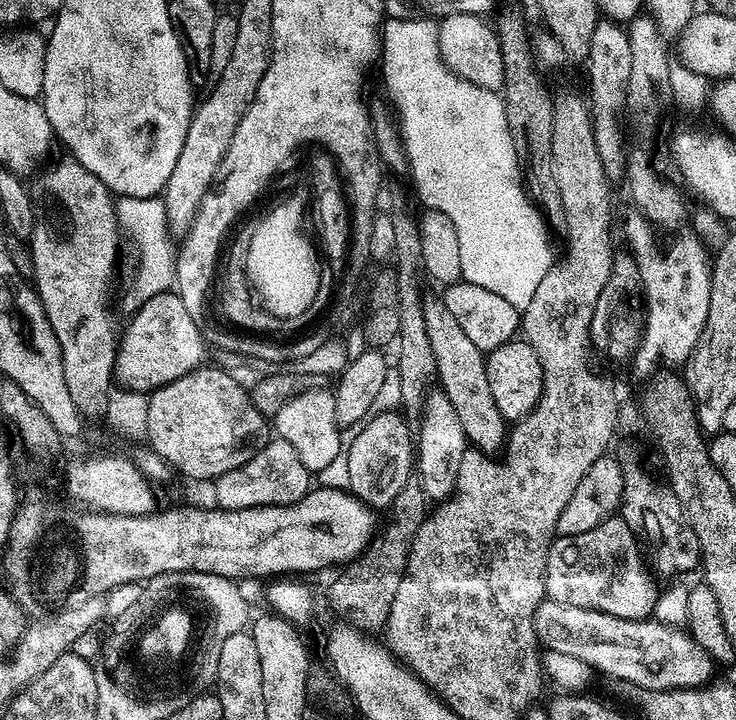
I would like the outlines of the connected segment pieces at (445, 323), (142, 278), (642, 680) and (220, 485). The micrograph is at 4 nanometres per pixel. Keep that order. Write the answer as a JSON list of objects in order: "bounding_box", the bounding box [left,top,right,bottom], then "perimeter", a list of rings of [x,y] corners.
[{"bounding_box":[424,295,506,454],"perimeter":[[[429,295],[424,302],[426,314],[426,334],[430,337],[430,350],[434,350],[436,375],[439,387],[444,387],[443,398],[452,408],[458,422],[462,424],[467,443],[485,454],[496,454],[506,444],[506,421],[494,402],[494,394],[490,394],[490,378],[488,377],[488,361],[469,336],[462,331],[462,326],[450,310],[446,310],[443,299],[439,295]]]},{"bounding_box":[116,196,177,314],"perimeter":[[[122,196],[116,200],[116,221],[125,237],[132,239],[132,248],[136,251],[136,269],[120,296],[120,308],[125,314],[137,312],[150,298],[163,292],[173,291],[176,283],[177,245],[172,245],[174,233],[168,226],[166,206],[160,196],[150,198],[130,198]]]},{"bounding_box":[536,598,714,694],"perimeter":[[[547,598],[536,611],[536,638],[547,651],[582,658],[597,673],[645,688],[648,694],[703,688],[709,683],[714,667],[712,657],[683,627],[662,624],[655,618],[614,618],[614,614],[566,606]]]},{"bounding_box":[215,438,313,510],"perimeter":[[[279,438],[269,439],[268,443],[254,453],[248,461],[226,474],[217,476],[215,503],[225,510],[242,510],[258,506],[286,506],[303,498],[313,487],[313,477],[302,466],[294,446]]]}]

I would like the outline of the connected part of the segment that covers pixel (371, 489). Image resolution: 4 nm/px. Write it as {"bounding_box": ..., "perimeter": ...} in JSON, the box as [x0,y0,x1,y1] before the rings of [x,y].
{"bounding_box":[346,411,414,510],"perimeter":[[[399,411],[373,415],[359,429],[361,432],[349,443],[347,441],[346,449],[349,452],[347,461],[350,470],[347,491],[372,510],[391,509],[398,490],[402,490],[402,486],[413,475],[414,434],[408,430],[403,419],[405,420],[405,417]]]}

